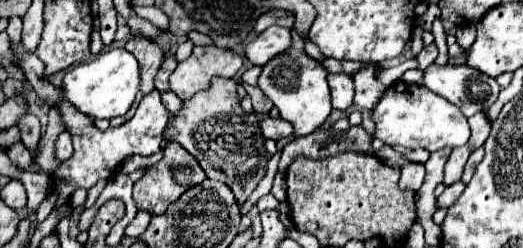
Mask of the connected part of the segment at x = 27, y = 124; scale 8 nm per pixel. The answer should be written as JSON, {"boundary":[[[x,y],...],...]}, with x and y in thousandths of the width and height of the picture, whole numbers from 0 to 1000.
{"boundary":[[[59,460],[44,464],[33,500],[33,512],[40,536],[40,569],[59,601],[67,609],[71,577],[75,577],[75,552],[78,552],[78,504],[73,476]]]}

